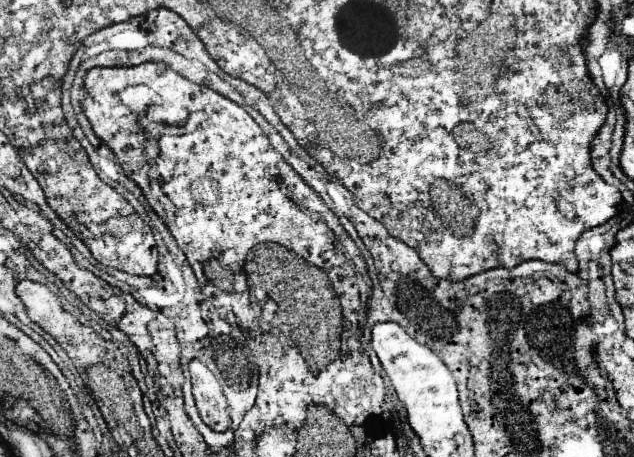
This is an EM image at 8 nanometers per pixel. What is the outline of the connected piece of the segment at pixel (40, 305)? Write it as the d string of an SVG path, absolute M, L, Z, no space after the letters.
M20 281L16 285L16 295L26 305L26 313L34 323L38 323L48 335L56 333L56 337L60 337L60 301L46 285Z

